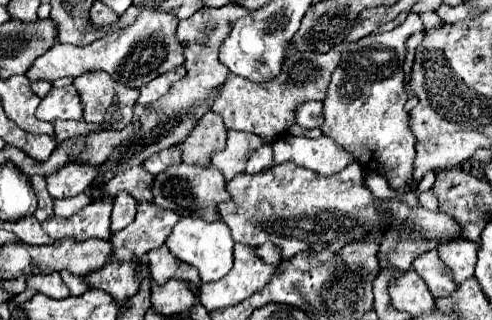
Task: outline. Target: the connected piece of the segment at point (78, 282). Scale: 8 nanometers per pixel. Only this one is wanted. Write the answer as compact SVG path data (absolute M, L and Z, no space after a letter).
M60 271L60 277L62 277L62 281L68 285L70 295L82 295L82 293L86 293L86 291L90 289L90 285L86 283L84 277L74 277L74 275L70 275L68 271Z

